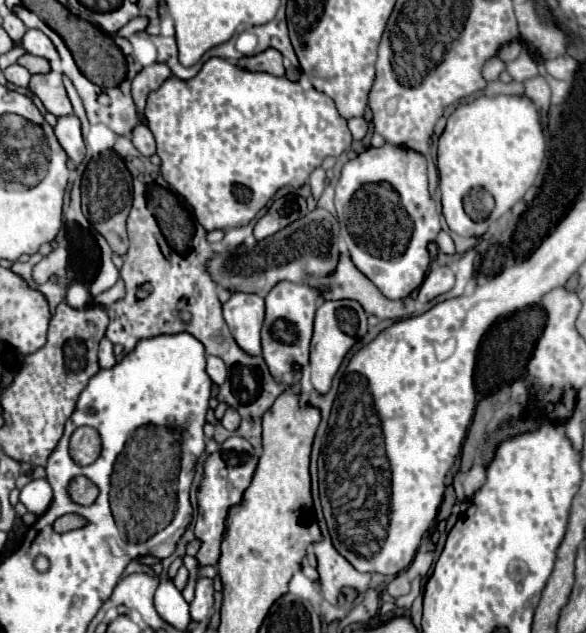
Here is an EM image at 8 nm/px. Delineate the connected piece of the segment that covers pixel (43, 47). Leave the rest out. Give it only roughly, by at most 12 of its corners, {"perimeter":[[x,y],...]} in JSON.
{"perimeter":[[29,29],[21,47],[47,61],[57,49],[43,31]]}

